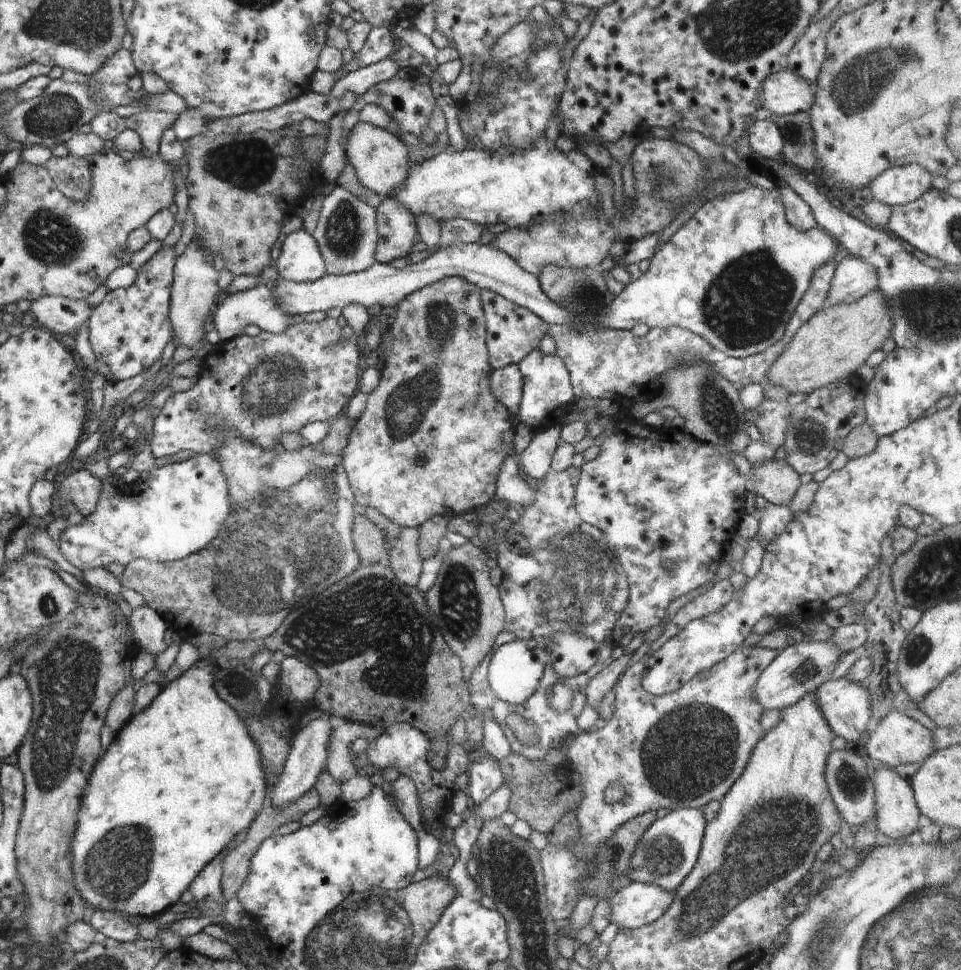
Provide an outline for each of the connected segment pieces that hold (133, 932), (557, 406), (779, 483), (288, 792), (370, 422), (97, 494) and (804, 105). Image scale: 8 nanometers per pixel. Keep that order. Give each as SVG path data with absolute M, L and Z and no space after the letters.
M100 909L91 910L88 922L97 932L119 942L132 942L140 937L137 926L128 922L127 914L123 912L110 912Z
M536 348L519 362L523 374L522 400L518 409L518 418L532 432L545 431L550 427L563 426L566 418L575 409L577 399L573 393L571 378L563 360L554 354L544 354Z
M769 459L752 468L747 479L752 480L753 492L775 505L788 505L801 485L799 474L783 460Z
M324 713L320 718L308 722L305 727L302 727L293 736L282 774L280 774L280 780L278 780L278 784L270 792L273 806L282 808L282 806L294 802L294 800L312 790L313 786L317 784L322 770L327 770L326 766L328 766L327 758L329 753L327 744L329 737L332 736L332 732L338 723L336 718Z
M460 276L444 277L434 284L429 284L409 294L391 312L393 317L387 330L392 342L390 342L384 369L381 370L378 386L367 394L366 408L364 408L362 416L358 418L356 426L351 429L348 444L341 453L342 466L346 471L355 502L362 506L376 508L380 514L400 528L419 527L428 518L436 515L449 518L464 515L466 512L472 512L474 508L488 504L494 498L496 480L502 463L506 460L506 456L515 454L514 437L517 432L513 430L513 420L509 420L509 410L500 404L499 400L496 400L490 388L492 368L485 343L486 321L480 292L480 288L476 288L474 284L466 282Z
M80 469L60 482L58 496L68 503L66 510L78 510L84 517L95 511L102 498L103 483L94 477L90 471Z
M786 68L764 78L760 107L770 110L773 116L808 113L814 104L816 91L816 83L810 83Z

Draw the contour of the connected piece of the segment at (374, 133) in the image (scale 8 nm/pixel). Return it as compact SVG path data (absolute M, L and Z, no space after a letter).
M359 121L346 138L345 152L348 162L354 167L358 180L379 195L390 197L396 188L402 187L410 174L411 164L406 145L399 137L383 128Z

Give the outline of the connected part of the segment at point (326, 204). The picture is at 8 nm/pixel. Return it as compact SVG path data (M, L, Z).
M337 184L330 194L324 197L317 225L311 235L317 242L318 250L330 275L356 274L377 262L376 209Z

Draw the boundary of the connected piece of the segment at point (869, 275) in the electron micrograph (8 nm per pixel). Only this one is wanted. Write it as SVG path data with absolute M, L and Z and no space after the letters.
M843 258L835 266L835 276L832 278L830 294L823 308L850 304L854 300L864 298L866 294L877 288L876 270L868 262L860 258Z

